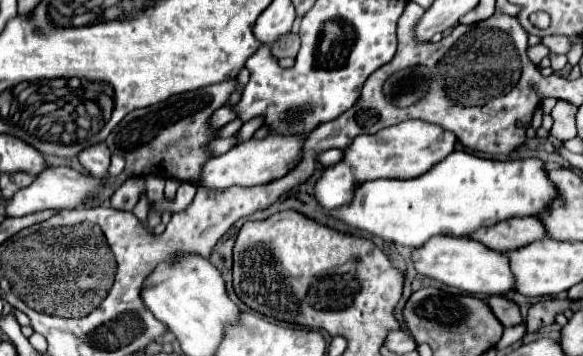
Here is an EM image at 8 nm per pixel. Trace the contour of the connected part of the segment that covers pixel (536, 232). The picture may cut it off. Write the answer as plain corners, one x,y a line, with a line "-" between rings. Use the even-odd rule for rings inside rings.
534,216
530,218
508,218
506,222
498,222
498,226
476,230
470,234
472,240
482,242
486,248
496,252
508,252
520,246
526,246
534,240
540,240
546,236
546,230
542,222

